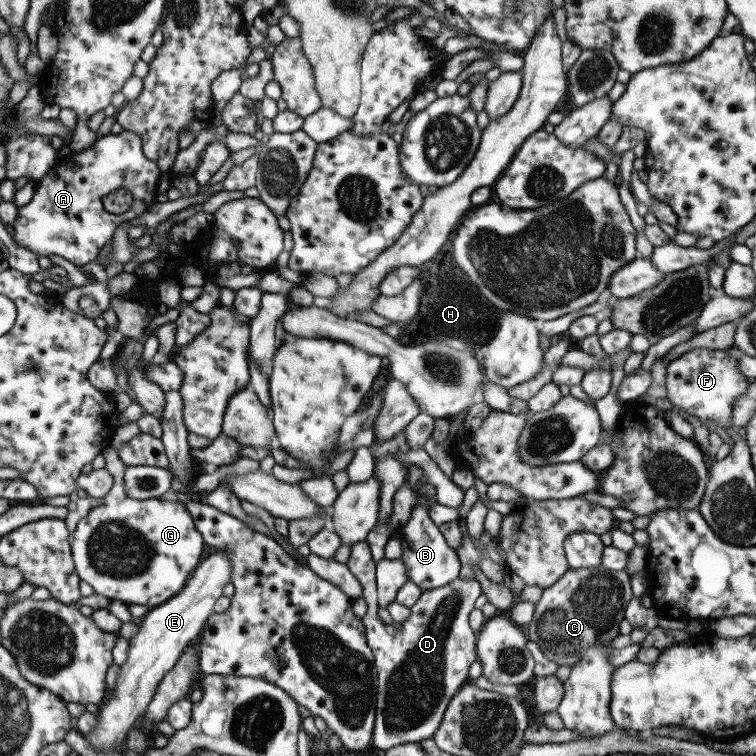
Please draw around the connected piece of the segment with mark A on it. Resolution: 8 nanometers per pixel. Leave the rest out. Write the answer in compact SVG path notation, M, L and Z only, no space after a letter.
M121 131L117 134L107 133L106 135L98 137L91 147L80 151L79 153L69 153L63 160L56 162L40 179L36 180L34 193L29 199L29 202L18 208L16 219L11 224L11 228L13 228L13 236L9 236L12 240L19 246L22 246L25 250L30 250L33 254L36 254L37 257L45 256L46 254L55 254L55 256L61 256L61 258L69 260L69 262L76 267L87 264L88 262L91 262L91 260L93 261L100 248L110 240L111 234L113 234L113 229L117 224L143 214L151 204L156 202L158 197L156 186L160 175L163 172L161 172L155 162L151 162L143 157L141 140L139 140L139 138L140 136L138 134L131 131Z

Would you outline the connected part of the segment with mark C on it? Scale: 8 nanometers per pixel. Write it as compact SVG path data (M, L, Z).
M603 566L566 572L551 586L542 587L539 600L534 603L532 619L524 627L526 638L540 648L547 660L558 666L572 667L579 662L582 650L599 643L614 642L624 610L632 597L630 578L622 570L609 571Z

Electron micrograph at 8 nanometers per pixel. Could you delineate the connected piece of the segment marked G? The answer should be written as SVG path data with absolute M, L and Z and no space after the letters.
M106 445L101 455L105 461L105 469L111 474L112 486L103 503L89 509L85 518L79 518L71 538L70 554L74 564L74 572L87 582L95 594L109 600L120 600L125 605L138 604L154 607L165 602L183 588L185 581L197 567L203 552L203 540L191 516L187 514L185 505L167 500L146 499L134 500L128 498L124 492L123 471L124 465L119 460L116 451Z

